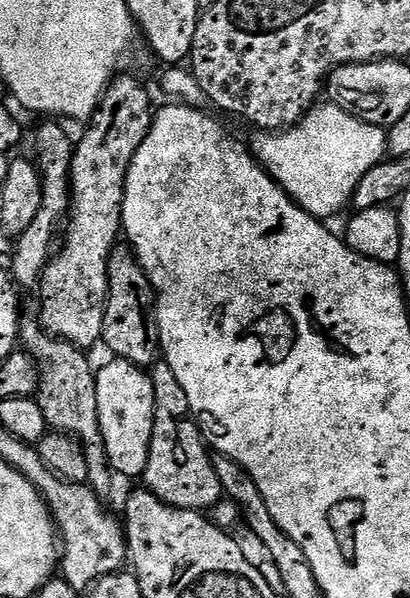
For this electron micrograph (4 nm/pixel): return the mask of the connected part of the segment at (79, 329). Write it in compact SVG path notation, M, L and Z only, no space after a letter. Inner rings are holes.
M117 74L108 85L102 101L92 118L87 120L84 136L75 144L72 152L72 209L66 220L62 246L48 260L43 275L38 280L40 291L40 315L38 322L50 335L65 339L75 347L89 349L104 338L104 314L108 304L108 258L118 245L116 238L122 235L122 201L126 189L126 175L138 145L146 137L152 124L154 106L148 91L132 75Z

